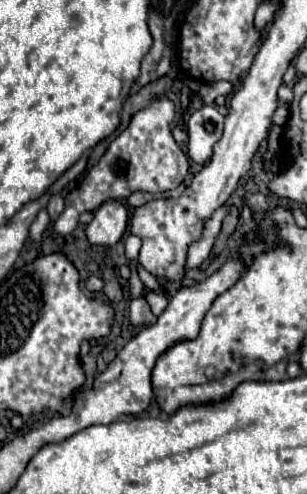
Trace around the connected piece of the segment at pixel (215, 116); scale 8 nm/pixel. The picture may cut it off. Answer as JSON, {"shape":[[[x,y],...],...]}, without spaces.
{"shape":[[[202,106],[190,116],[186,130],[188,156],[196,164],[204,164],[212,158],[212,148],[224,132],[224,116],[214,106]]]}

